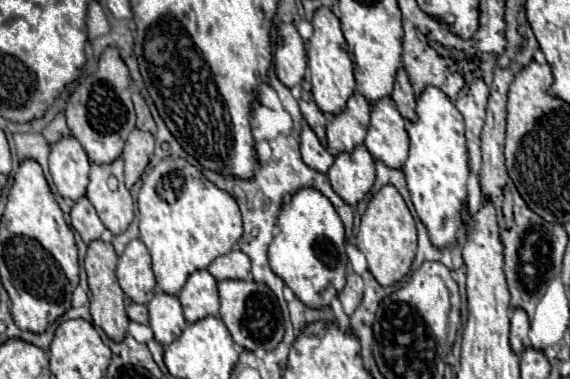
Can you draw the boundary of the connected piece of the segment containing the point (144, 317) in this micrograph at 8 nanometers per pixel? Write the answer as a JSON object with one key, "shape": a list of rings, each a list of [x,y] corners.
{"shape":[[[128,298],[124,302],[126,302],[126,314],[128,314],[130,320],[134,320],[138,324],[148,324],[148,310],[146,310],[146,306],[136,304],[136,302],[128,300]]]}

